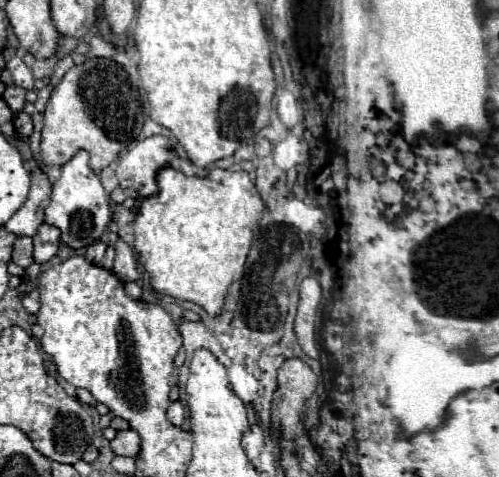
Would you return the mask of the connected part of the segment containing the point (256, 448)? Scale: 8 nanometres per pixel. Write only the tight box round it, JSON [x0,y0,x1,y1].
[241,424,265,460]

